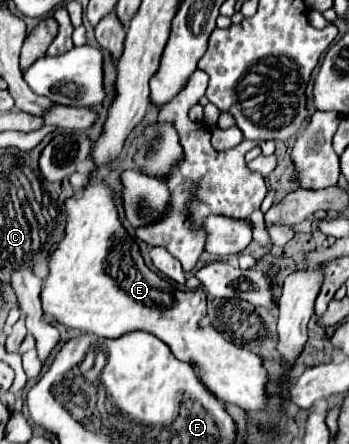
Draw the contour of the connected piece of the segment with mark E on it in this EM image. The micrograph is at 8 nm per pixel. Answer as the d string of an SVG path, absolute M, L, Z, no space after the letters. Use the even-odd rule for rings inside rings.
M93 175L91 185L85 189L81 199L67 199L67 213L69 219L65 227L65 237L49 259L49 277L45 279L41 293L43 311L55 317L65 327L87 331L105 339L117 339L133 331L147 331L157 339L161 339L163 343L167 343L167 347L179 361L191 363L197 369L199 381L207 387L207 391L213 397L217 397L223 403L235 403L241 409L259 411L267 401L265 397L267 373L261 365L261 359L255 353L223 339L211 325L205 327L201 323L207 311L207 303L203 301L205 293L201 289L179 291L175 285L161 279L159 273L147 269L135 239L131 239L127 231L123 231L121 227L111 189L101 181L97 181ZM109 269L117 269L117 279L109 275Z

